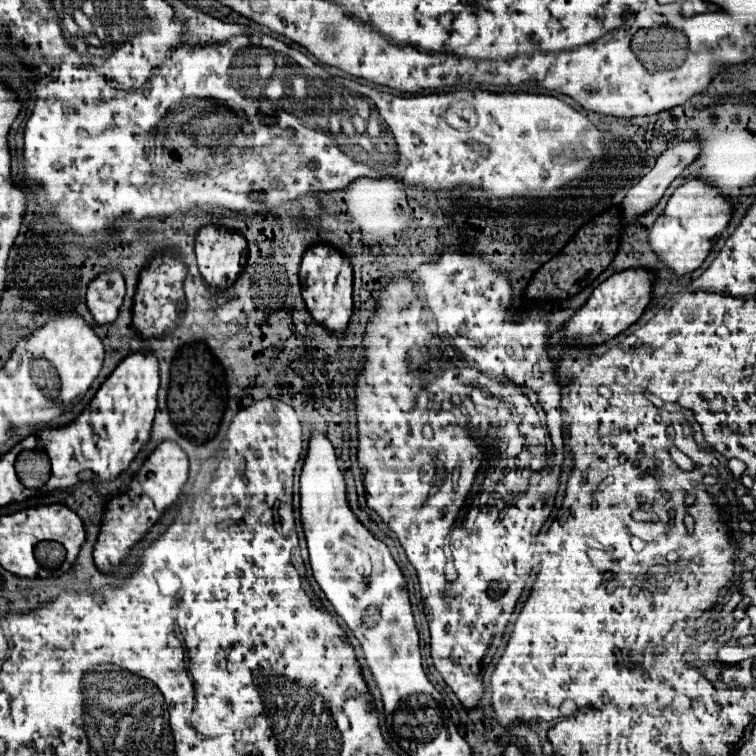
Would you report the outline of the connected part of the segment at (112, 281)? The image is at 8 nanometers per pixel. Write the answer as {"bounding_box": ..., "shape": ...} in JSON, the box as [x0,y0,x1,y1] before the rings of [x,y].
{"bounding_box":[86,271,126,325],"shape":[[[106,271],[88,285],[86,301],[98,325],[108,325],[116,321],[124,303],[124,293],[126,287],[120,271]]]}

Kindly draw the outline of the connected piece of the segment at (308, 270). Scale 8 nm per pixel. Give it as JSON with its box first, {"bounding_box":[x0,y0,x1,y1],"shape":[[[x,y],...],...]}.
{"bounding_box":[300,245,354,333],"shape":[[[328,245],[310,247],[302,259],[300,287],[304,303],[316,323],[320,323],[328,331],[344,333],[348,329],[354,311],[354,301],[352,301],[352,265],[346,257],[342,257],[336,249]]]}

